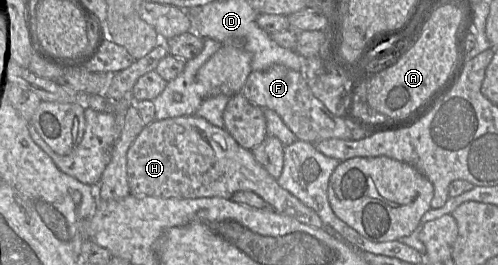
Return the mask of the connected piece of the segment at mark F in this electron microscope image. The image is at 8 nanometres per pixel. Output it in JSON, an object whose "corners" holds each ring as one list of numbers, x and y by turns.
{"corners":[[273,64,263,71,252,70,240,94,261,108,275,111,298,140,310,143,318,143,330,138,352,140,350,123,343,117,331,113,314,96,301,73,285,65]]}

